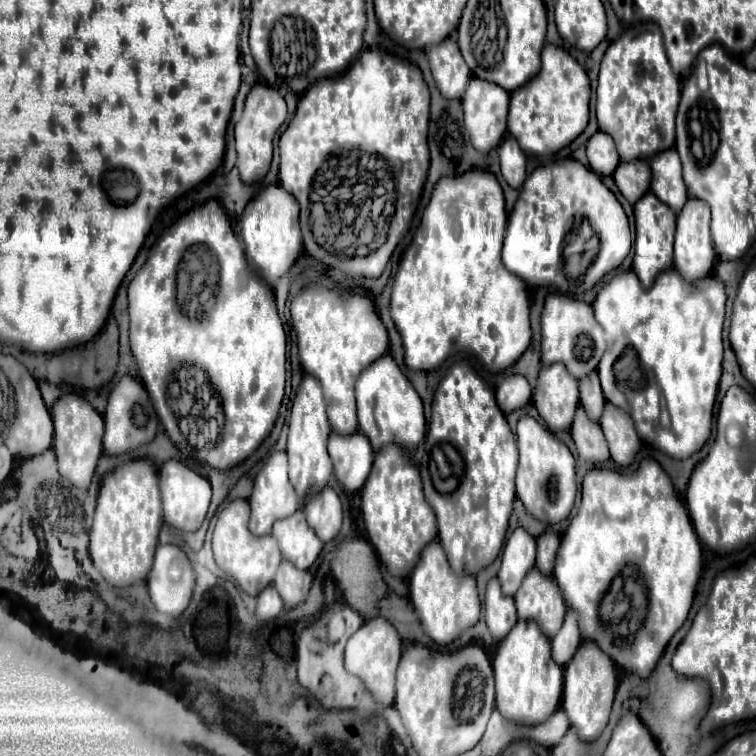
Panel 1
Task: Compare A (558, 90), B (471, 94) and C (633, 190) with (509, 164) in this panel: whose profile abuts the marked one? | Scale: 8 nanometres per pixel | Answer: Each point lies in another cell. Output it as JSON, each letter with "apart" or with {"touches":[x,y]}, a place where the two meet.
{"A":{"touches":[518,143]},"B":{"touches":[499,142]},"C":"apart"}

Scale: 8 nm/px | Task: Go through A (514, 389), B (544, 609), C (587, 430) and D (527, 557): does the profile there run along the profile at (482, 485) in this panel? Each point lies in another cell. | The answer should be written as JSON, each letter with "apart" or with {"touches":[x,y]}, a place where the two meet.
{"A":{"touches":[497,403]},"B":"apart","C":"apart","D":{"touches":[501,548]}}

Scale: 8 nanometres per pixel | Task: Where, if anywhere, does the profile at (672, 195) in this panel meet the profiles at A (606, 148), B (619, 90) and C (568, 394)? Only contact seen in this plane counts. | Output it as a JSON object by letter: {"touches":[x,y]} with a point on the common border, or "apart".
{"A":"apart","B":{"touches":[660,151]},"C":"apart"}

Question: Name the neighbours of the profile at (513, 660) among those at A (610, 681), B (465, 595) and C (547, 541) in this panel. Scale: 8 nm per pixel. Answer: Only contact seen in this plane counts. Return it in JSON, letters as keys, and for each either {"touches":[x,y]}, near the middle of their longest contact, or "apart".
{"A":{"touches":[561,693]},"B":"apart","C":"apart"}

